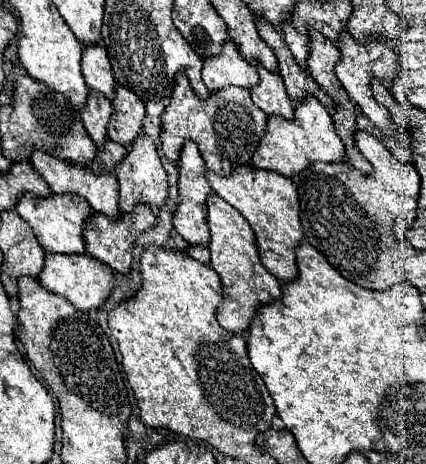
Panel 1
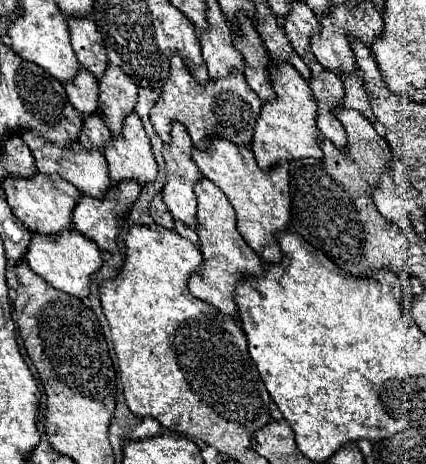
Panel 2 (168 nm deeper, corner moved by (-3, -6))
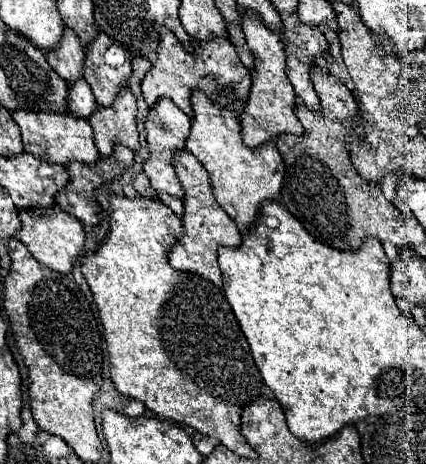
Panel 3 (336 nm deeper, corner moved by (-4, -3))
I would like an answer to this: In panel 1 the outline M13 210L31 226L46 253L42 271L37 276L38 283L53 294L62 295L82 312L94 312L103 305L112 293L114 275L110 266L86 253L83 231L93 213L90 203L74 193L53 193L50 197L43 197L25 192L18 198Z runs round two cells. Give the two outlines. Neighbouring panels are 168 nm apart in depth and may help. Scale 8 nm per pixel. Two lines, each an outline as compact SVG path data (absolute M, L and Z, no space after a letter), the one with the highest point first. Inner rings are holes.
M25 192L18 198L13 210L31 226L44 253L71 255L86 253L83 231L93 211L84 197L74 193L53 193L50 197L43 197Z
M46 253L42 271L37 276L38 283L53 294L68 299L77 310L94 312L107 301L114 287L113 270L107 264L99 262L88 253L85 254L49 254Z

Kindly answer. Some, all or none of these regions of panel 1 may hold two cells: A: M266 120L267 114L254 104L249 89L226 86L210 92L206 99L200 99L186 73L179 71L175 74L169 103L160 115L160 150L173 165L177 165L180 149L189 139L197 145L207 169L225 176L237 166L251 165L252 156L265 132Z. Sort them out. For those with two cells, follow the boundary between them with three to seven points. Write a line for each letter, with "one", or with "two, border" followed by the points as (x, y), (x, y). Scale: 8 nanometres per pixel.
A: one

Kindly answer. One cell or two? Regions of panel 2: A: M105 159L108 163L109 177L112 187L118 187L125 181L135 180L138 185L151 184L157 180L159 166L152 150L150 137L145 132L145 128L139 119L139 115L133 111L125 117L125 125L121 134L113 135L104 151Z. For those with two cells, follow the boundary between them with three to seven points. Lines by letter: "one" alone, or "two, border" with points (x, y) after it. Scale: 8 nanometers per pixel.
A: one

